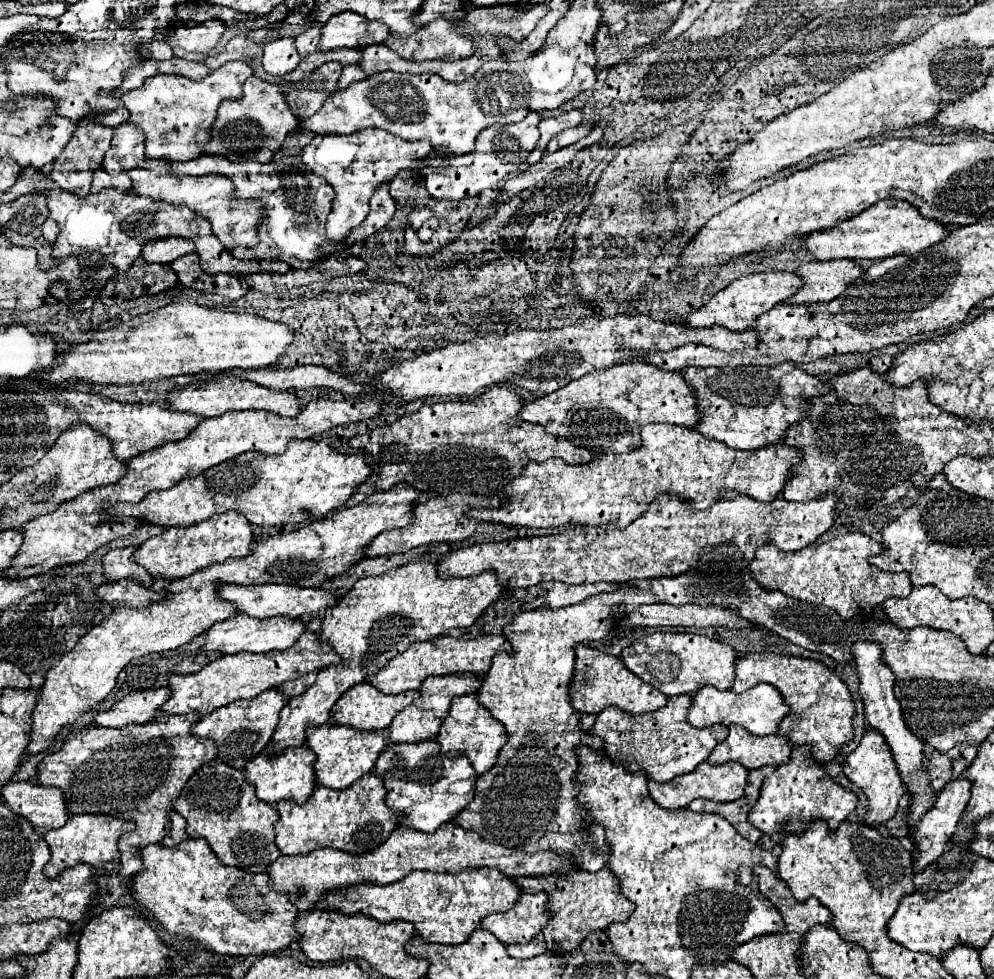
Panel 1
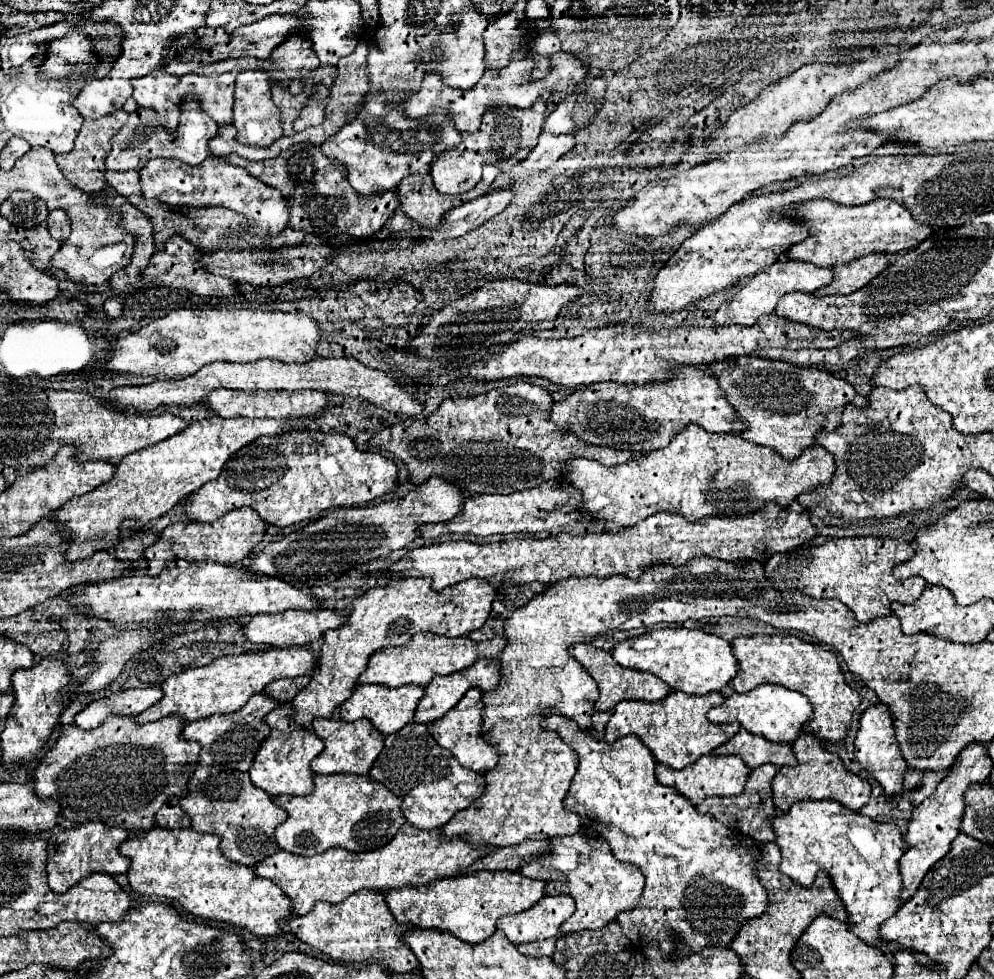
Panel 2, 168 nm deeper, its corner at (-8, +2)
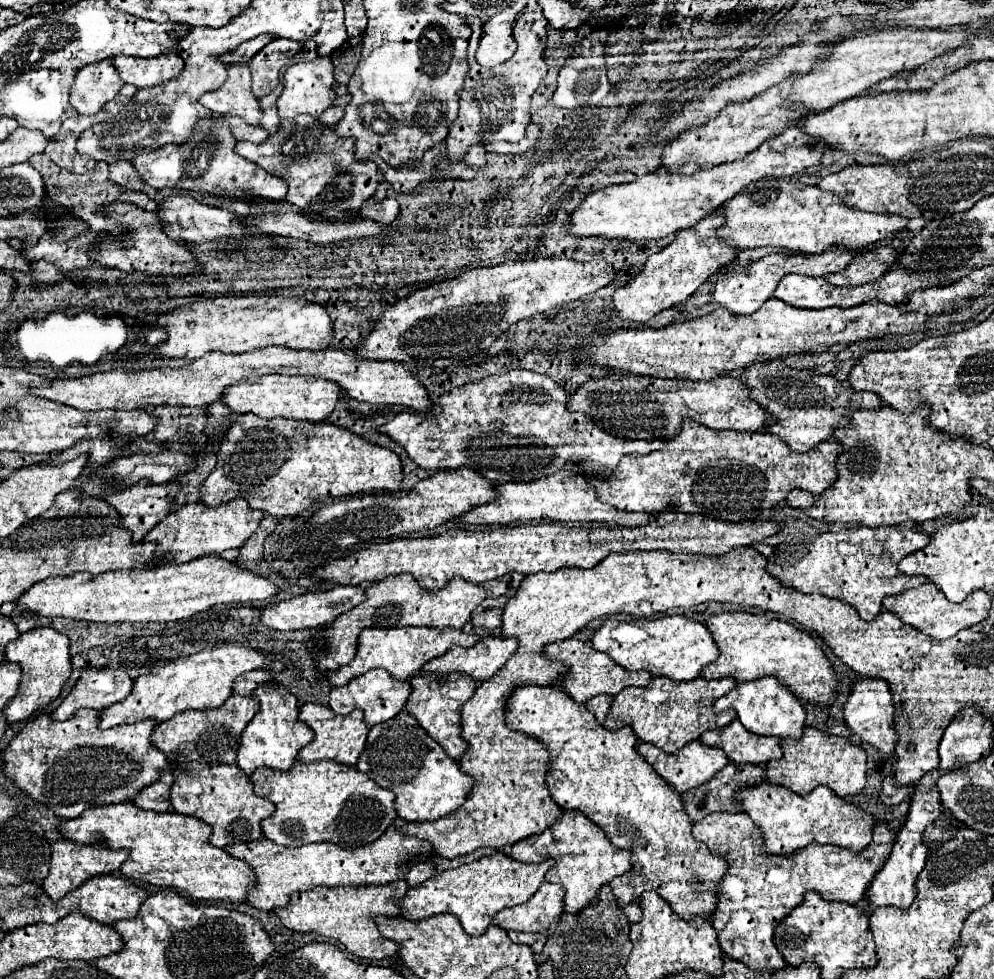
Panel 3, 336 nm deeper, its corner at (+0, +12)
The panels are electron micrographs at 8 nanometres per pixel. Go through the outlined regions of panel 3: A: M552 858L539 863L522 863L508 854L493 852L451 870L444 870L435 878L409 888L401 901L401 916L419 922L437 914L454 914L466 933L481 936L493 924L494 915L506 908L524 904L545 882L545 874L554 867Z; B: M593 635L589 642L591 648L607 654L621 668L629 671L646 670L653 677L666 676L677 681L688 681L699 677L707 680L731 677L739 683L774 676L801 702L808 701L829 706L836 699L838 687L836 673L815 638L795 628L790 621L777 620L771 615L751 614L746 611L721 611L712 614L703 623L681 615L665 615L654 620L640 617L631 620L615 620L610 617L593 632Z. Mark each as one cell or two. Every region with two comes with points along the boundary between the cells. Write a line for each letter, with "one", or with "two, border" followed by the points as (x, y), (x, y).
A: one
B: two, border (703, 622), (719, 653), (699, 673), (700, 676)

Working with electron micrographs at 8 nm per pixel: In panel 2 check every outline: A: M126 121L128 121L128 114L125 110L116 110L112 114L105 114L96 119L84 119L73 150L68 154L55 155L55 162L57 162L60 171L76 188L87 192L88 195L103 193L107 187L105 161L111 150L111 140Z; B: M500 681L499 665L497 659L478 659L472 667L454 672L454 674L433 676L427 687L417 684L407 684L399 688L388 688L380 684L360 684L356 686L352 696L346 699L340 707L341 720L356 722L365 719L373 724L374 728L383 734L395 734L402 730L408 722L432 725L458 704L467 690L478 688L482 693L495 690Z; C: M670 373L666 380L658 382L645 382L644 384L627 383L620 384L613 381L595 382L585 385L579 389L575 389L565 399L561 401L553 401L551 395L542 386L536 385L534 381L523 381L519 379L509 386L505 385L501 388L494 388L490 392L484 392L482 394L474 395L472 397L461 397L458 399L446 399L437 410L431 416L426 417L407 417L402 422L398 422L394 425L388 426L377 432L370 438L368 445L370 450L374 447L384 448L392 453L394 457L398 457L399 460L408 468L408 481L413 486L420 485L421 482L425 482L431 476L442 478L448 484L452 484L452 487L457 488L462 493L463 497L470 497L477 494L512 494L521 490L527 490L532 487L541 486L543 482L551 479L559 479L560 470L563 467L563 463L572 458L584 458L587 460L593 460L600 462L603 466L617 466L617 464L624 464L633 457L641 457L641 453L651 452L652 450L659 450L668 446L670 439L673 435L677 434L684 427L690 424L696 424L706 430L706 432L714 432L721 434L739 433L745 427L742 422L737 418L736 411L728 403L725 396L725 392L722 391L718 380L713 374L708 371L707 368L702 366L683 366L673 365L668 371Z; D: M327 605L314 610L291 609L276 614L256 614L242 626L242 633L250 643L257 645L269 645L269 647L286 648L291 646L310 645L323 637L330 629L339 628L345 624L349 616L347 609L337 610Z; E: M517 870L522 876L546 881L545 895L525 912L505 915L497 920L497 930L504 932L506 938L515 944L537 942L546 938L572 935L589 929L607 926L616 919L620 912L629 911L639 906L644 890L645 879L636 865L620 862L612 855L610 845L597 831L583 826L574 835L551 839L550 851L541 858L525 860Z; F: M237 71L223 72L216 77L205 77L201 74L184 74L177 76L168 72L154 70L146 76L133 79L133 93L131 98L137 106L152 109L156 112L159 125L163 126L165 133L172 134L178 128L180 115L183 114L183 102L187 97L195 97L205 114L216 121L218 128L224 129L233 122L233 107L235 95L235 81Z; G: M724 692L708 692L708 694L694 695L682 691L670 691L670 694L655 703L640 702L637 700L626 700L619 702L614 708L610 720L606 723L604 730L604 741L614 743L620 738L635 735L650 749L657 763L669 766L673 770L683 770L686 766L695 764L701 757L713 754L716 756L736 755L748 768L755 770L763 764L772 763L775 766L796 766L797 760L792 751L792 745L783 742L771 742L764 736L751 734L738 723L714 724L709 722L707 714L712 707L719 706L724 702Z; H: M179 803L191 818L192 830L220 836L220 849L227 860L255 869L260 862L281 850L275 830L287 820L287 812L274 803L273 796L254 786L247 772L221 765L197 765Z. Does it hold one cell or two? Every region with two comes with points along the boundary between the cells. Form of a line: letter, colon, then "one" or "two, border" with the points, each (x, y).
A: one
B: two, border (425, 687), (424, 694), (415, 707), (412, 716), (413, 720)
C: two, border (553, 401), (547, 417), (561, 429), (571, 431), (580, 440), (593, 445), (640, 453)
D: one
E: two, border (545, 895), (565, 893), (574, 903), (574, 910), (559, 926), (559, 935)
F: one
G: two, border (740, 727), (728, 741), (720, 745), (713, 753)
H: one

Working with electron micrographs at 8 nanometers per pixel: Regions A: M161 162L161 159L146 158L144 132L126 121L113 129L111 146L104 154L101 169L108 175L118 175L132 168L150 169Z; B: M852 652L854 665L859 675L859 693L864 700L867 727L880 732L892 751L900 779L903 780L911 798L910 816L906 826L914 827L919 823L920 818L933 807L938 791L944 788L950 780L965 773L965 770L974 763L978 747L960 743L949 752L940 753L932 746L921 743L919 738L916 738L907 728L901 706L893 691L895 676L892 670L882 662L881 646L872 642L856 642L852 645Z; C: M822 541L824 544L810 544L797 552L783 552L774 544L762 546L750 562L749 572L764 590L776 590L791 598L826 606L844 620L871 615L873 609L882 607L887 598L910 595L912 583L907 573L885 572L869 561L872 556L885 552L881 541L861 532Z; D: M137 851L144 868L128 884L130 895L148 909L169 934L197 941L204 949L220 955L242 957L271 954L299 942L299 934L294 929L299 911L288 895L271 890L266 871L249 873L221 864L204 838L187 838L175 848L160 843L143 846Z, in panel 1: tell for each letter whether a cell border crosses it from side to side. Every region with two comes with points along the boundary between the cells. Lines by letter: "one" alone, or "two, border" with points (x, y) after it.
A: one
B: two, border (925, 744), (922, 747), (922, 766), (927, 771), (929, 784), (937, 792)
C: one
D: one

